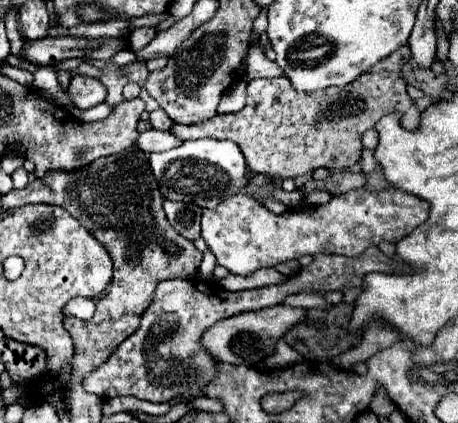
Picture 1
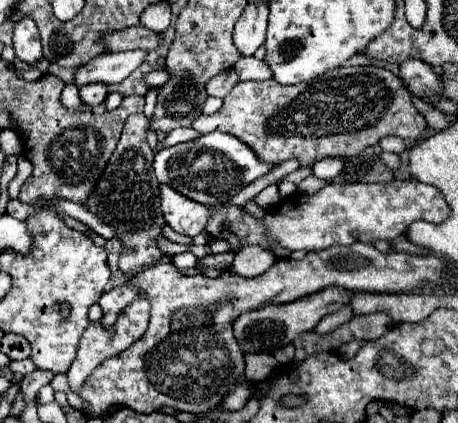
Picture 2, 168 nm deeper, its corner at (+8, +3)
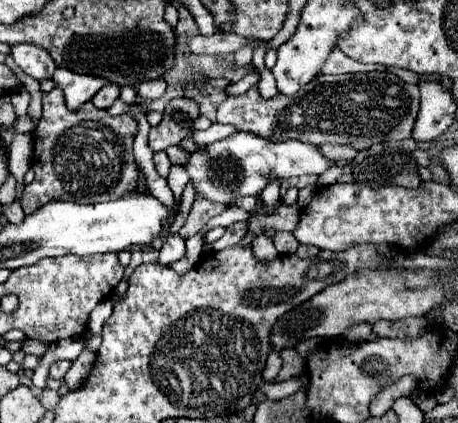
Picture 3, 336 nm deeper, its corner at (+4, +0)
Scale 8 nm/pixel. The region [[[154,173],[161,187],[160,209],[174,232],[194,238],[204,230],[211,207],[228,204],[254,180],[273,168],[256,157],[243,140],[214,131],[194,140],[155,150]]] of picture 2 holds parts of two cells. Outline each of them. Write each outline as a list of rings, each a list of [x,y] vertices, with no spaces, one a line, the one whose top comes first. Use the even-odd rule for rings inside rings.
[[[214,131],[183,144],[155,150],[153,168],[160,186],[170,186],[189,200],[211,208],[228,204],[245,186],[269,174],[273,167],[260,161],[243,140]]]
[[[161,185],[160,209],[174,232],[194,238],[204,230],[211,213],[209,207],[189,200],[170,186]]]

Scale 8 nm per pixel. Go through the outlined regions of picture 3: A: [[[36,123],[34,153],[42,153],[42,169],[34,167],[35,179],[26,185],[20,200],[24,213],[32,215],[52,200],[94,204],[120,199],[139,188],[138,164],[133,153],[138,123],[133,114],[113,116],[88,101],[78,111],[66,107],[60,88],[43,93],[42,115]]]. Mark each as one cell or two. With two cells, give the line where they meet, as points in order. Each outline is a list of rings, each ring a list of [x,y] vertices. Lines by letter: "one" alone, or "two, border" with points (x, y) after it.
A: one

